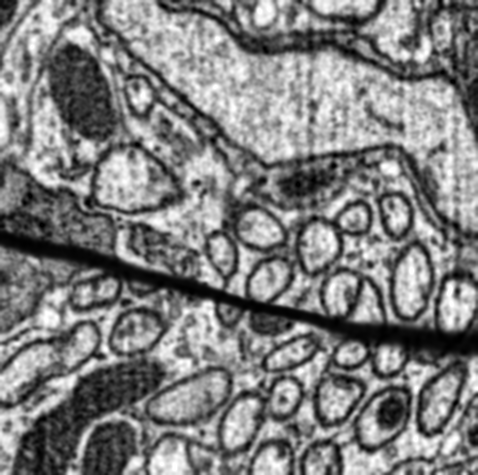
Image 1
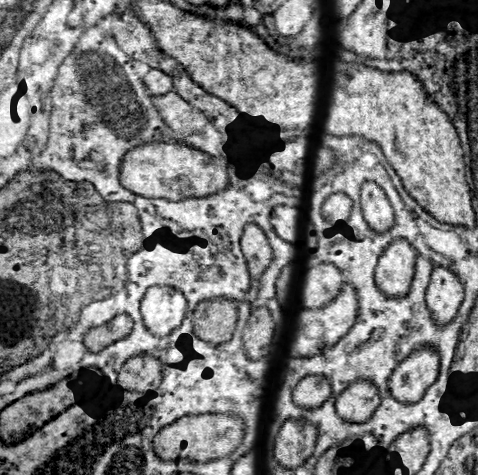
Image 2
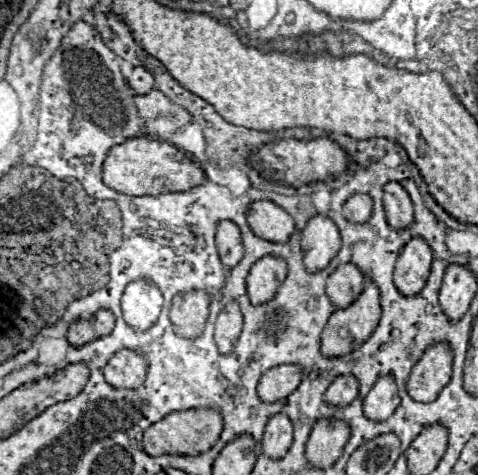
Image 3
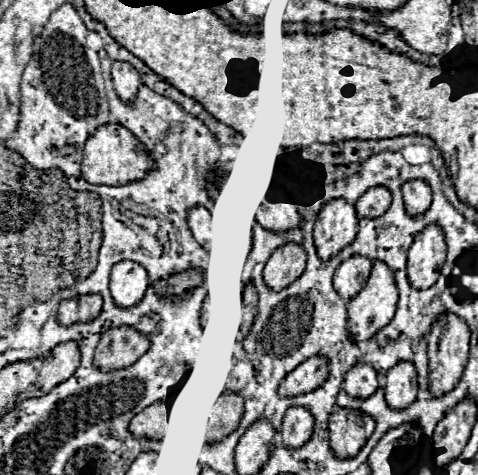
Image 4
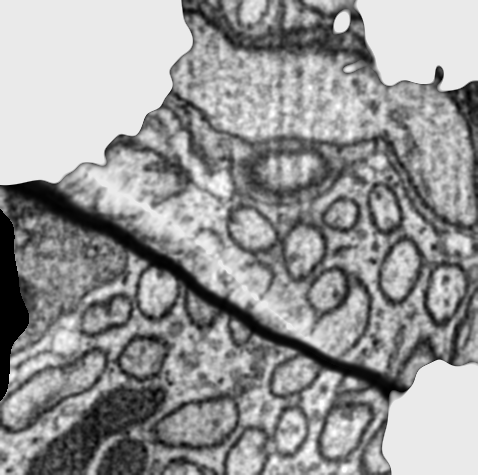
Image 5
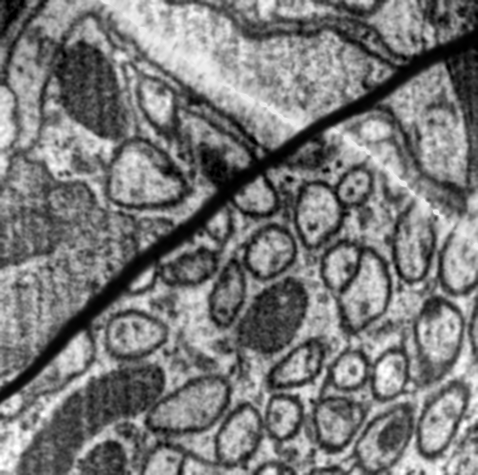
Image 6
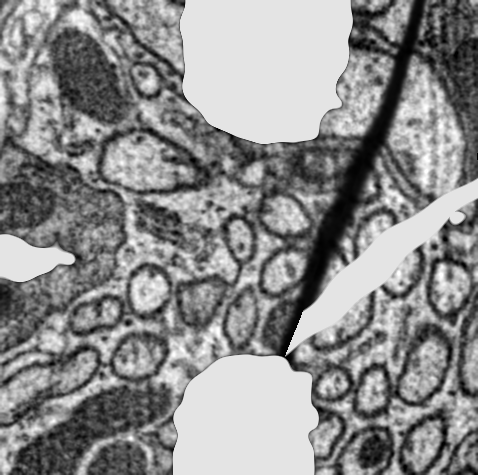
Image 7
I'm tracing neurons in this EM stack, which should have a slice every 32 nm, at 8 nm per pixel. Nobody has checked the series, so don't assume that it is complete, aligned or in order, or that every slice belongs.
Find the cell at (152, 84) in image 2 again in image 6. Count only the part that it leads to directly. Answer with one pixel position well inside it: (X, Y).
(159, 103)

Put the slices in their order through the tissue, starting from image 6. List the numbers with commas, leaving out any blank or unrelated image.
6, 4, 1, 7, 5, 3, 2

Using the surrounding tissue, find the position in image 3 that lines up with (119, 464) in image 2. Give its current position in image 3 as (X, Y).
(106, 463)

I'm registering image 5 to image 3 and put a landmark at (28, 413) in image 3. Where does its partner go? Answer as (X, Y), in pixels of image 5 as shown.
(42, 406)

